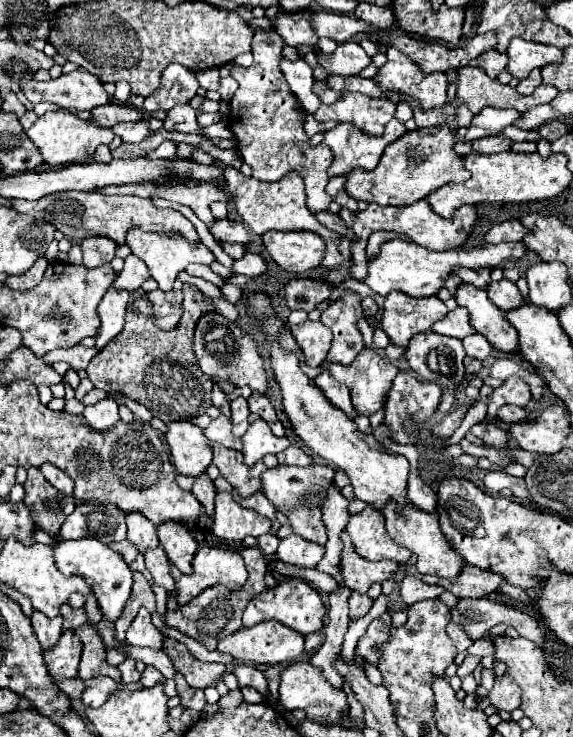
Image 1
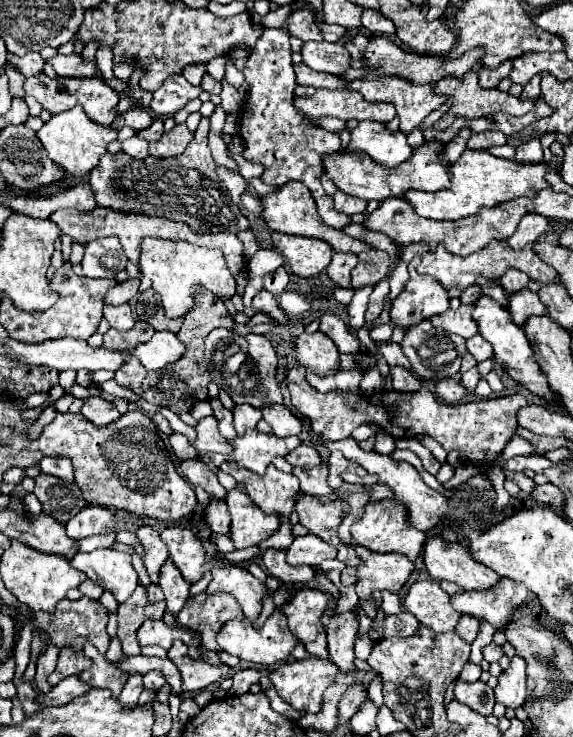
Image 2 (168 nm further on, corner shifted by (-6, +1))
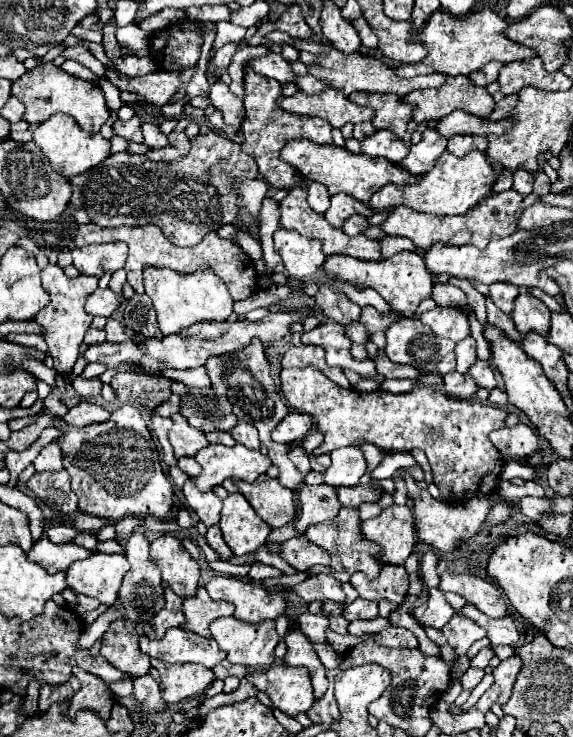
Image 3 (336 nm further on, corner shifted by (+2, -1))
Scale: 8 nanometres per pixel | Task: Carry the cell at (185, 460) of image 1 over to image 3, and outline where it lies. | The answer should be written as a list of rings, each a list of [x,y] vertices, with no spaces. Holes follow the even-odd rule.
[[[192,478],[186,480],[184,484],[184,496],[188,500],[188,506],[194,510],[194,514],[198,516],[198,520],[202,524],[206,524],[206,528],[218,524],[220,520],[220,508],[222,508],[222,500],[214,494],[214,492],[200,492]]]

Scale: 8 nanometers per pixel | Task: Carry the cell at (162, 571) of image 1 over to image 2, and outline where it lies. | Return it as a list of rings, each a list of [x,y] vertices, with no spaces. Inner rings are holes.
[[[168,558],[160,570],[160,582],[158,582],[164,590],[166,596],[166,610],[172,614],[178,614],[186,600],[188,600],[188,588],[190,584],[184,582],[180,570],[176,570],[176,566],[172,566],[172,560]]]

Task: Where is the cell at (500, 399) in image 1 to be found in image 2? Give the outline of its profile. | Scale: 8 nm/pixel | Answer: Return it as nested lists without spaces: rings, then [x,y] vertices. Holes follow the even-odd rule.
[[[294,366],[288,376],[288,390],[292,396],[292,406],[310,420],[310,428],[320,436],[328,440],[344,440],[352,434],[352,430],[360,424],[376,422],[382,426],[388,434],[394,438],[402,436],[432,436],[436,442],[444,446],[444,450],[460,450],[462,462],[470,462],[476,466],[488,468],[496,456],[502,452],[506,442],[514,436],[518,422],[516,412],[518,408],[526,406],[528,400],[524,394],[512,394],[512,396],[500,396],[500,398],[488,398],[488,400],[472,400],[466,404],[444,404],[436,400],[436,396],[422,388],[412,394],[404,392],[378,392],[372,396],[356,396],[350,392],[334,390],[334,392],[318,392],[314,390],[306,378],[304,370],[300,366]]]

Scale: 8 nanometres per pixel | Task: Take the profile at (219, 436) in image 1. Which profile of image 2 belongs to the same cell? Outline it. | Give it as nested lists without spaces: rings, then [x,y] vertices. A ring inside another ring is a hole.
[[[208,416],[204,420],[198,422],[196,426],[198,438],[194,442],[194,448],[198,452],[220,452],[220,454],[232,454],[232,444],[222,438],[222,434],[218,432],[218,422],[214,416]]]

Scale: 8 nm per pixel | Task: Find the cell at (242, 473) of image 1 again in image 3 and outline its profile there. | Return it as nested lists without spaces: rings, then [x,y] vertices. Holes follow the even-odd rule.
[[[260,476],[256,482],[242,482],[238,480],[236,486],[244,494],[244,498],[250,502],[250,506],[256,510],[256,514],[270,526],[280,528],[296,516],[296,504],[292,490],[278,484],[278,480],[272,480],[268,476]]]

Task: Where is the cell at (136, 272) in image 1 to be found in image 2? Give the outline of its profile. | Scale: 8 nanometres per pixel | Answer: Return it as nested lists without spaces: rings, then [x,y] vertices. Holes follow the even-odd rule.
[[[140,278],[120,282],[120,284],[116,284],[114,288],[110,288],[110,290],[106,292],[104,302],[106,302],[106,304],[114,304],[114,306],[124,304],[124,302],[128,302],[128,300],[138,292],[138,286],[140,286]]]

